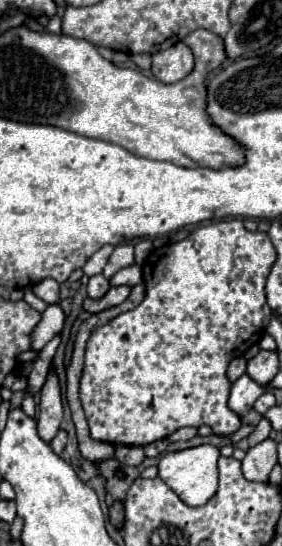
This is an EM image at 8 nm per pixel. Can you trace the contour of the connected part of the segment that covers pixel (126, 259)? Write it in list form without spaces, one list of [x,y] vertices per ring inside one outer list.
[[[121,244],[121,246],[117,246],[115,252],[111,254],[111,258],[109,258],[109,262],[107,262],[105,270],[103,270],[103,276],[111,278],[117,270],[127,268],[127,266],[131,266],[131,264],[135,264],[133,246],[131,246],[131,244]]]

